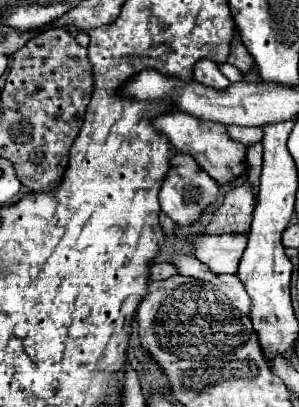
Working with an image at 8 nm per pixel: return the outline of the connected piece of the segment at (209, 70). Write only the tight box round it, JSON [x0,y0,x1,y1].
[193,58,231,88]

